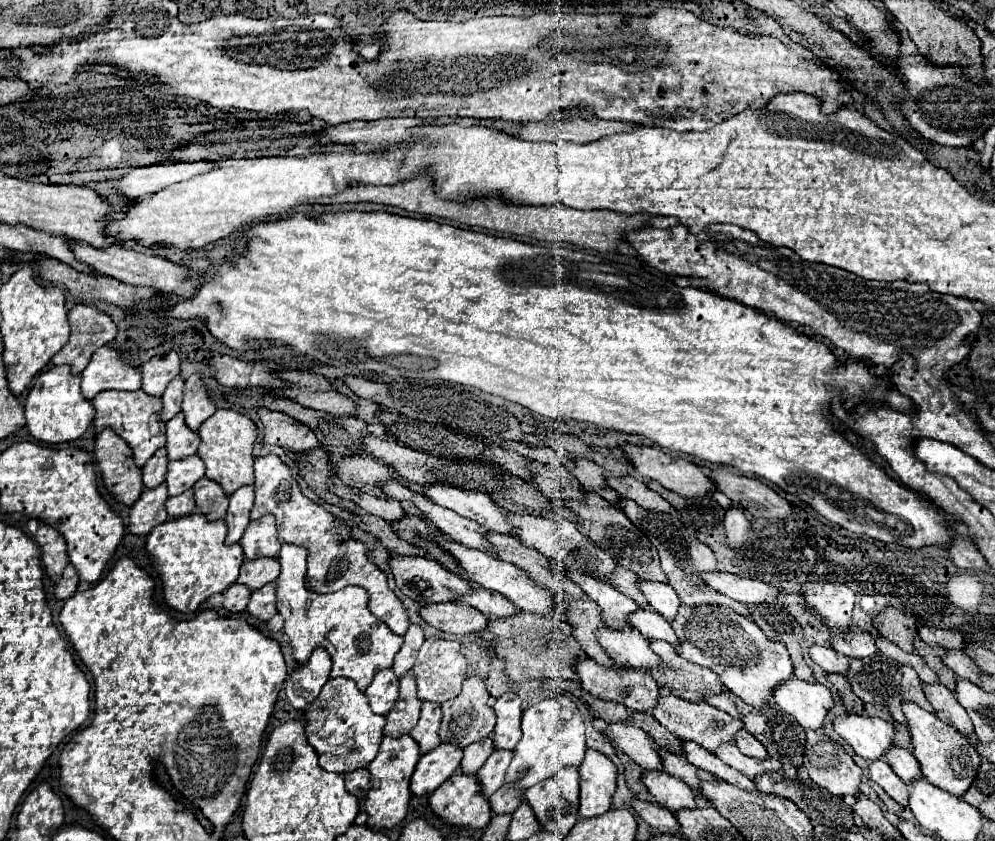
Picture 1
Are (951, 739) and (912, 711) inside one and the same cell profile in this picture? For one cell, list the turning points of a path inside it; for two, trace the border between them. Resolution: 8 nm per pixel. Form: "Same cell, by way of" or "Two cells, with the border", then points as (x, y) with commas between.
Same cell, by way of (928, 730)

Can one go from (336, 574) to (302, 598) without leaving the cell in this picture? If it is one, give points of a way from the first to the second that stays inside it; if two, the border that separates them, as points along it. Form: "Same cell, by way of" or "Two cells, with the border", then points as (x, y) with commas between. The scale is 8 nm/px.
Two cells, with the border (305, 548), (308, 552), (306, 587), (311, 592), (330, 594), (338, 592), (347, 586), (361, 586), (361, 588), (367, 591), (369, 597)

